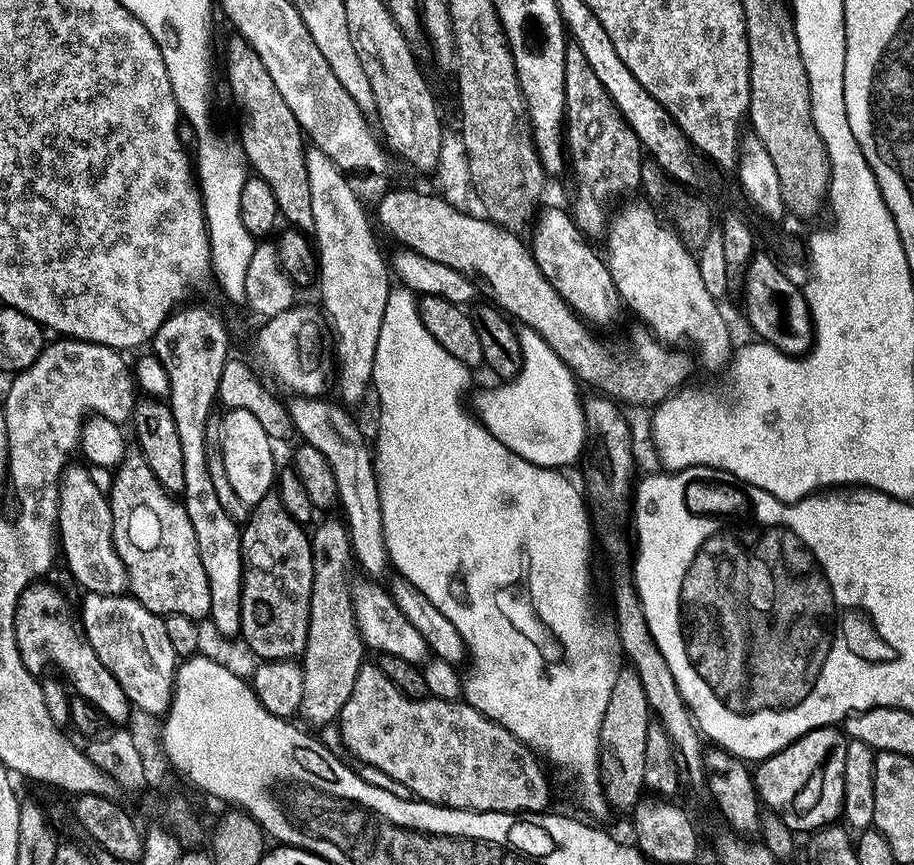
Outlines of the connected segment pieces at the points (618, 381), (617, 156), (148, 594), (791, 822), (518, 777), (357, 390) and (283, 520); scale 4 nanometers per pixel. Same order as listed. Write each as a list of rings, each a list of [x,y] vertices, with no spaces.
[[[392,192],[389,194],[388,197],[385,198],[384,201],[380,204],[380,224],[382,227],[385,228],[386,231],[389,232],[390,235],[393,236],[394,239],[397,240],[398,243],[400,243],[400,246],[403,246],[405,249],[412,249],[414,252],[417,252],[418,255],[424,256],[426,259],[430,259],[431,262],[438,262],[441,263],[442,266],[448,266],[452,270],[456,270],[458,274],[462,274],[464,276],[467,276],[469,278],[475,278],[481,285],[482,283],[485,284],[486,287],[489,288],[490,291],[492,291],[492,296],[497,305],[513,321],[519,322],[523,327],[529,328],[530,330],[534,330],[538,334],[542,334],[542,338],[544,341],[554,349],[554,351],[559,354],[559,356],[562,358],[562,362],[567,366],[568,368],[571,368],[573,373],[585,385],[586,383],[589,384],[590,387],[596,388],[592,390],[599,390],[605,397],[611,398],[617,402],[619,402],[621,405],[629,406],[629,405],[636,405],[638,407],[646,407],[655,409],[657,406],[664,404],[671,398],[671,396],[677,395],[685,387],[684,384],[687,382],[688,379],[692,376],[692,360],[688,356],[664,356],[664,351],[666,351],[665,345],[660,342],[652,334],[652,332],[648,330],[641,330],[642,332],[636,332],[632,336],[632,349],[629,350],[629,352],[615,352],[612,348],[607,348],[606,345],[603,344],[602,341],[599,340],[598,337],[595,336],[597,333],[593,331],[591,327],[585,321],[581,320],[579,316],[577,316],[576,311],[569,306],[567,302],[558,294],[558,290],[554,290],[554,286],[548,279],[545,278],[545,276],[540,273],[540,267],[536,264],[536,259],[532,256],[532,250],[531,247],[527,243],[524,244],[522,241],[520,241],[521,237],[519,235],[516,235],[513,232],[506,231],[505,228],[499,228],[496,224],[493,224],[491,220],[479,220],[478,218],[467,216],[467,214],[459,212],[454,205],[448,202],[448,200],[441,198],[439,195],[436,196],[423,196],[420,192]]]
[[[574,46],[567,54],[566,92],[568,119],[565,121],[565,145],[569,165],[576,167],[576,205],[571,215],[589,241],[609,231],[608,207],[612,199],[643,187],[646,156],[635,132],[602,86],[586,56]]]
[[[138,450],[129,451],[115,476],[112,492],[110,490],[113,540],[126,568],[131,595],[155,616],[181,615],[197,622],[207,621],[212,614],[210,578],[206,578],[206,566],[202,566],[198,534],[194,534],[190,514],[186,514],[183,503],[154,478],[154,470],[150,470]]]
[[[833,726],[830,728],[819,728],[814,730],[810,734],[806,734],[798,742],[794,742],[786,750],[782,750],[776,756],[772,756],[770,759],[763,761],[754,772],[754,779],[758,796],[761,799],[761,803],[765,809],[771,810],[778,818],[782,820],[789,827],[789,830],[795,834],[801,834],[801,832],[808,832],[807,834],[815,834],[821,832],[823,828],[831,828],[837,823],[836,820],[844,812],[844,799],[848,796],[848,747],[850,747],[850,741],[843,731],[839,727]]]
[[[365,663],[358,674],[354,692],[339,716],[338,731],[343,747],[348,747],[349,754],[361,760],[364,768],[382,770],[382,774],[406,786],[417,801],[459,812],[544,814],[549,811],[552,788],[544,777],[545,765],[537,753],[520,741],[519,736],[510,734],[510,730],[486,718],[467,702],[433,698],[415,700],[402,694],[402,690],[386,678],[379,663]]]
[[[311,147],[307,151],[307,173],[313,199],[321,305],[331,325],[333,322],[338,338],[336,354],[340,376],[337,399],[351,408],[363,402],[375,379],[377,348],[385,324],[386,307],[394,291],[392,270],[345,172],[324,152]]]
[[[273,490],[255,505],[241,533],[244,562],[241,637],[258,660],[265,663],[299,659],[307,648],[314,584],[314,554],[311,537],[305,532],[305,527],[297,523],[286,510],[279,491]]]

